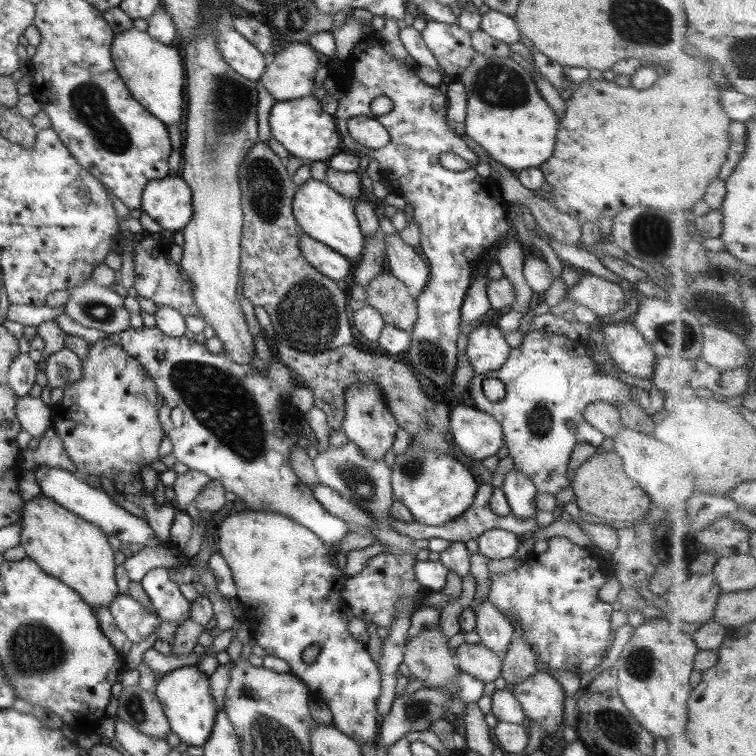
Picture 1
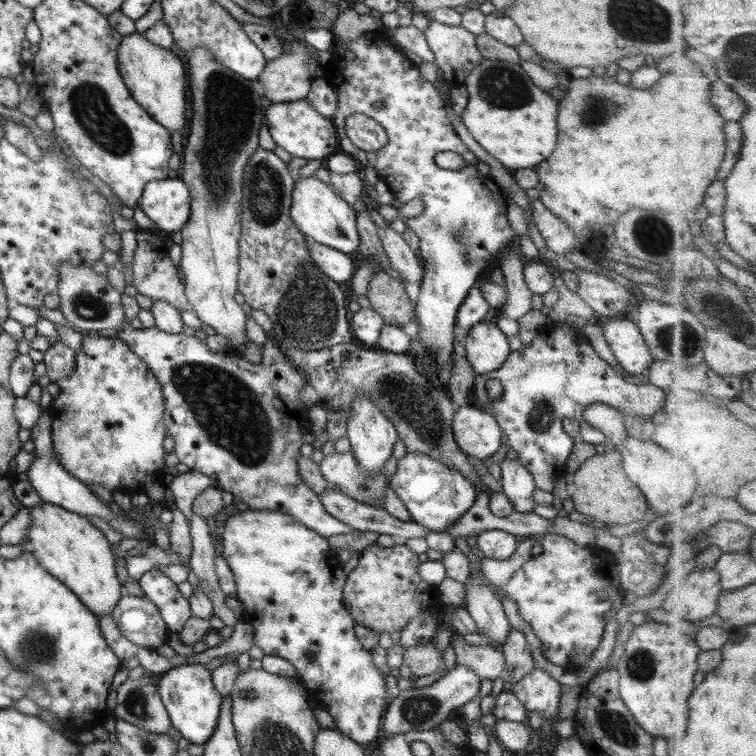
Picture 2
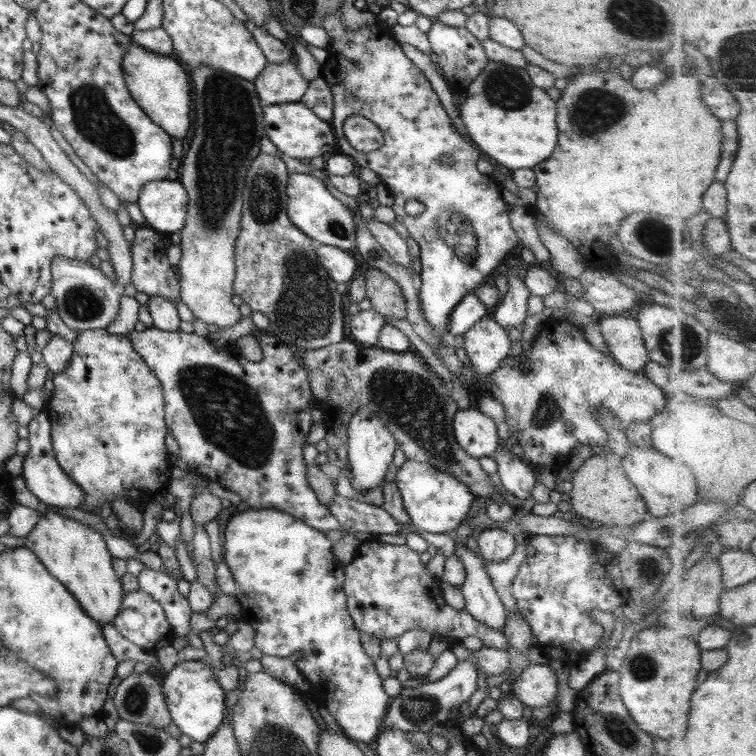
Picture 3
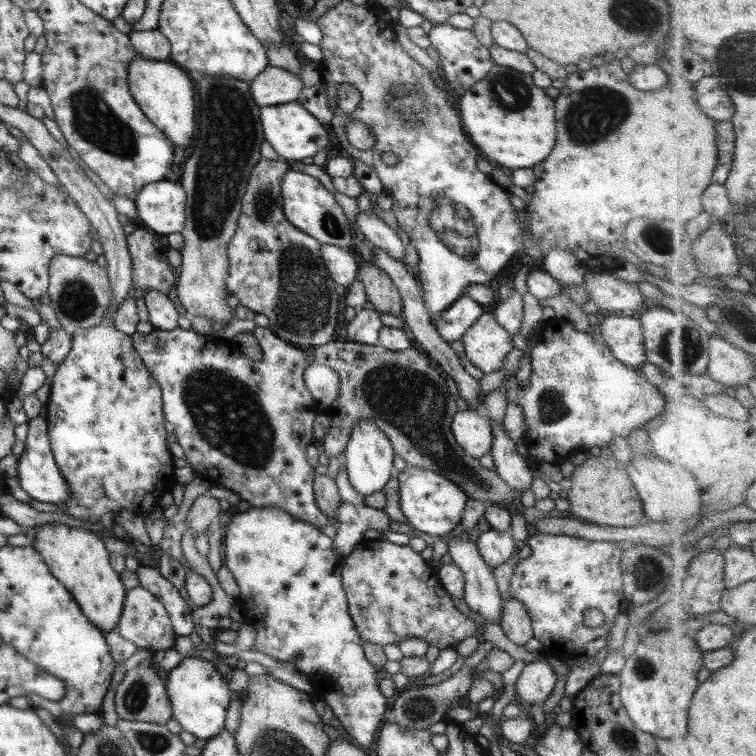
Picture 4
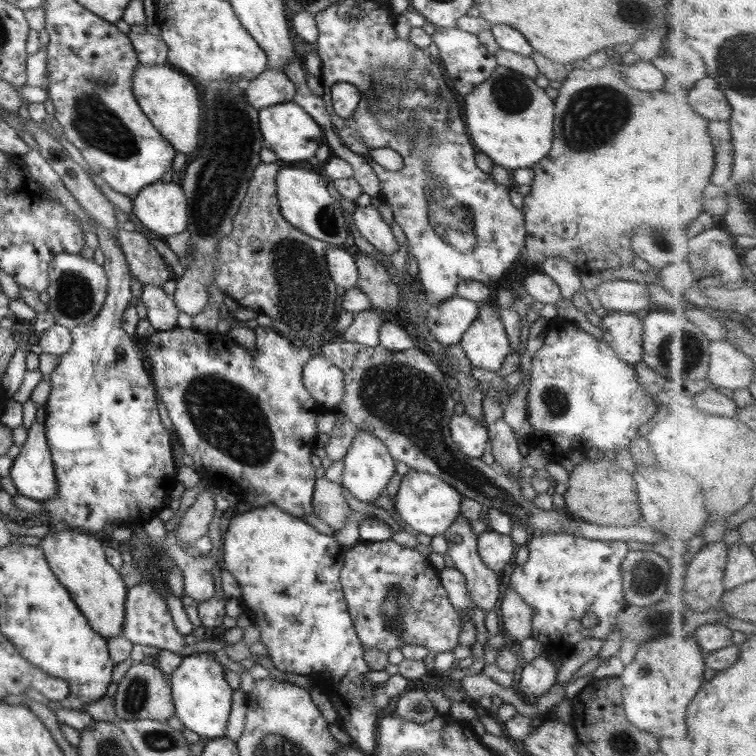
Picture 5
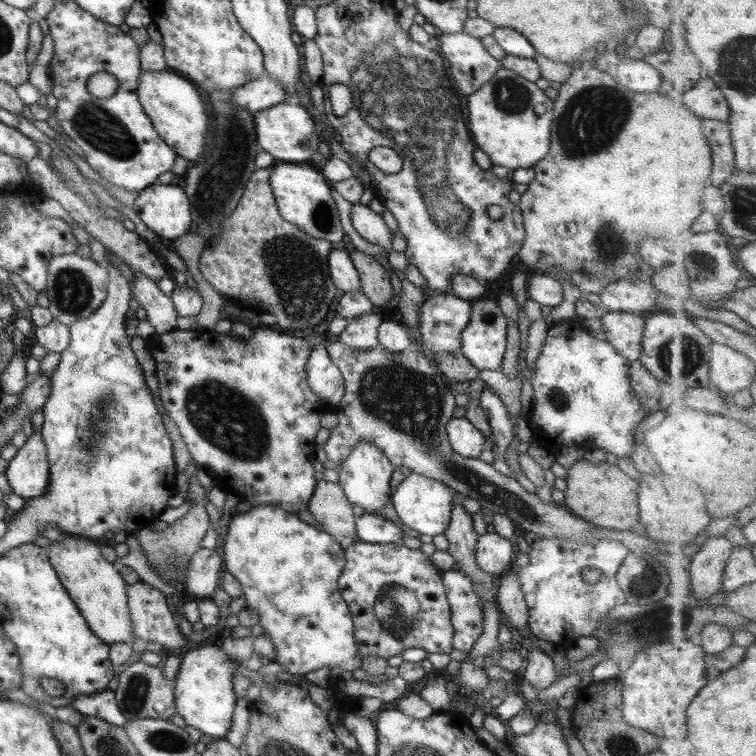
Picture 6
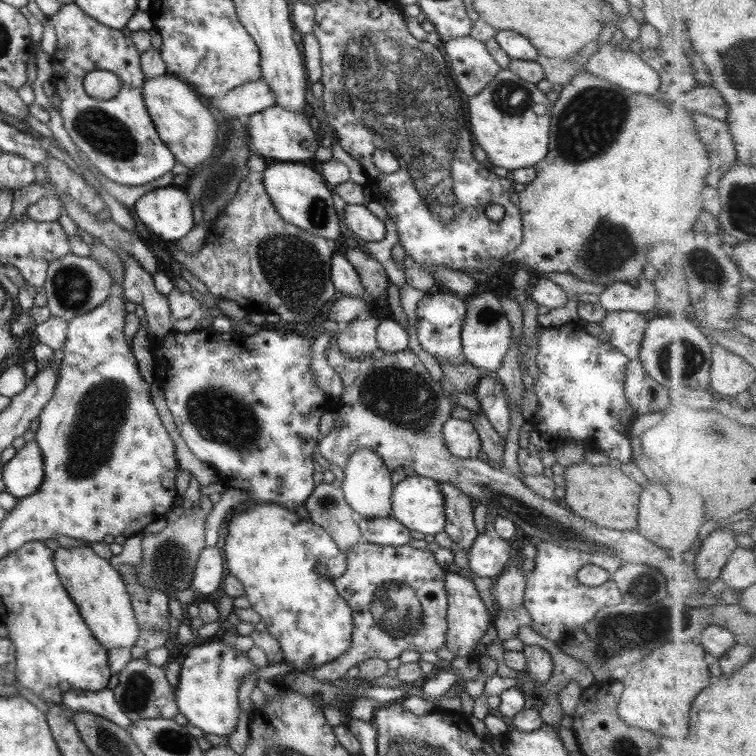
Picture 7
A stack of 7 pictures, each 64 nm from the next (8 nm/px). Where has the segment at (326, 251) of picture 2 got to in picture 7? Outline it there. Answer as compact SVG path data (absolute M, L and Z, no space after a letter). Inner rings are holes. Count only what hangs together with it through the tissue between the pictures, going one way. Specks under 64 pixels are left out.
M333 254L330 260L330 279L334 290L345 296L363 298L366 292L359 275L343 255Z

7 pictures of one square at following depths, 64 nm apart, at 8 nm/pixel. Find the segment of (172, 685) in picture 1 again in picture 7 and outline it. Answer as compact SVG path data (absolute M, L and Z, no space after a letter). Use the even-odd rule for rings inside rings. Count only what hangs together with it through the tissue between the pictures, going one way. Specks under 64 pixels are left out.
M207 641L195 645L179 658L180 671L178 683L173 689L176 705L188 720L203 733L229 736L239 716L237 688L247 674L254 674L258 669L249 661L246 653L237 652L223 641Z

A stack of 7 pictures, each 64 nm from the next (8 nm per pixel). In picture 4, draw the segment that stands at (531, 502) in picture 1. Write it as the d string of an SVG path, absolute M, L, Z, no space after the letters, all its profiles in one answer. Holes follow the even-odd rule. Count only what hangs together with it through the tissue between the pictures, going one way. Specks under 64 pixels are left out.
M488 417L487 419L492 436L489 453L497 476L519 493L529 489L536 472L530 469L526 459L517 453L515 443L507 436L505 427Z

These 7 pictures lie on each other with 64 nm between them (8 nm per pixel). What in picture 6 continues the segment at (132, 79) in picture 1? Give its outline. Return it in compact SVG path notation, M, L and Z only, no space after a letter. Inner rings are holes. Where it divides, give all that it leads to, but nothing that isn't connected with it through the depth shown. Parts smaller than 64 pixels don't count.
M168 69L142 71L136 84L137 98L155 133L176 156L195 162L203 156L207 140L207 114L202 93L188 80Z

